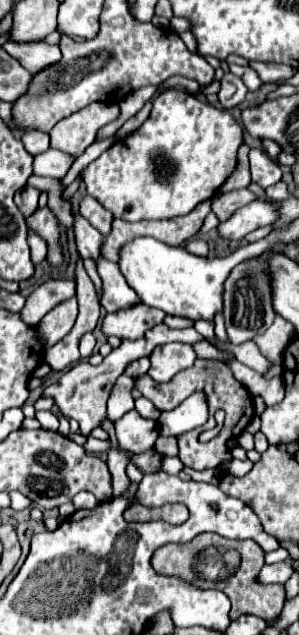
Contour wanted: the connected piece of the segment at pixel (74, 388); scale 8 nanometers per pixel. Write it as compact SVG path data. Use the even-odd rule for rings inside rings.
M156 324L154 328L150 328L142 338L138 340L124 340L120 344L120 348L114 348L98 366L88 364L86 360L80 360L78 364L74 364L70 370L66 370L58 382L50 384L48 388L44 388L42 398L52 398L54 404L58 406L58 412L66 418L74 418L80 424L80 432L84 436L90 434L92 428L100 426L102 420L106 420L106 404L108 400L108 388L116 382L116 378L124 372L126 364L132 360L138 360L142 356L148 356L152 352L152 348L156 344L166 344L166 342L186 342L186 344L194 344L202 340L202 336L194 330L194 328L186 328L186 330L172 330L166 324Z

